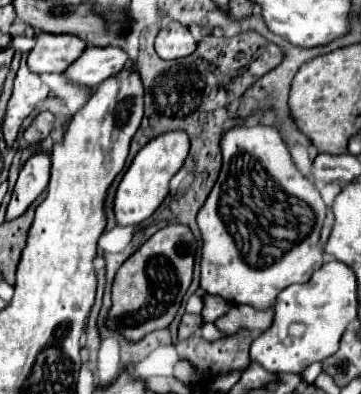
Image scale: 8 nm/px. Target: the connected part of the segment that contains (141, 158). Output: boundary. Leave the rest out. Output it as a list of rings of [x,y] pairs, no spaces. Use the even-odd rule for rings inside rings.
[[[166,132],[166,136],[158,136],[150,140],[132,160],[130,168],[126,170],[122,182],[118,184],[118,218],[130,218],[130,226],[138,226],[142,220],[154,214],[154,210],[162,204],[168,194],[168,184],[172,176],[182,168],[188,156],[190,140],[184,132]]]

